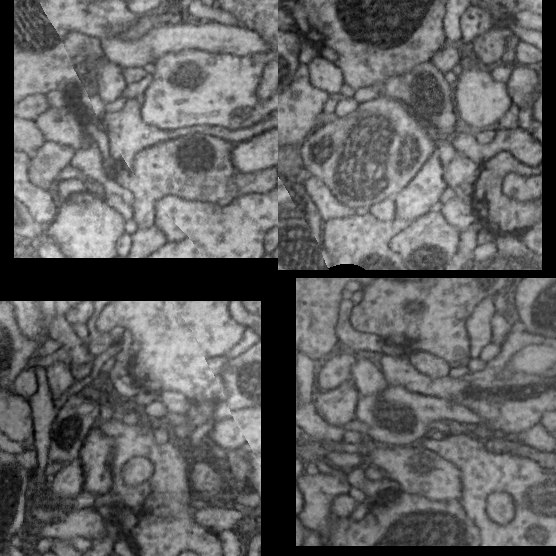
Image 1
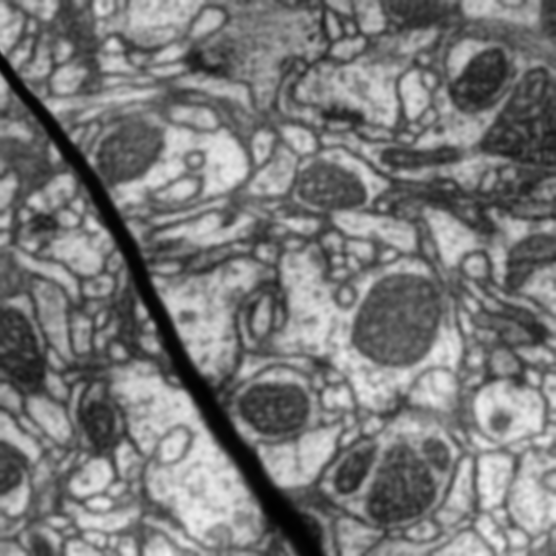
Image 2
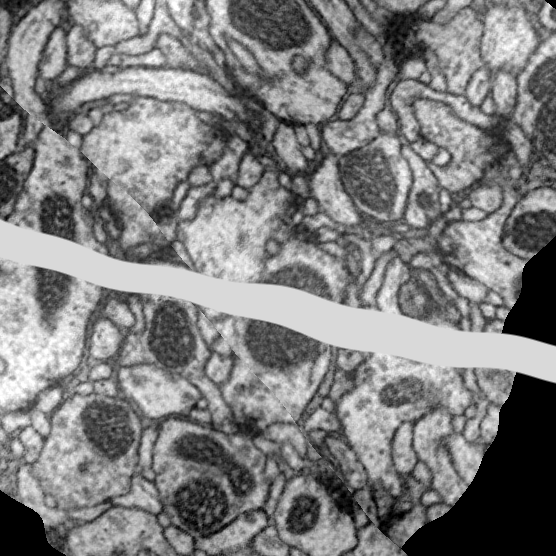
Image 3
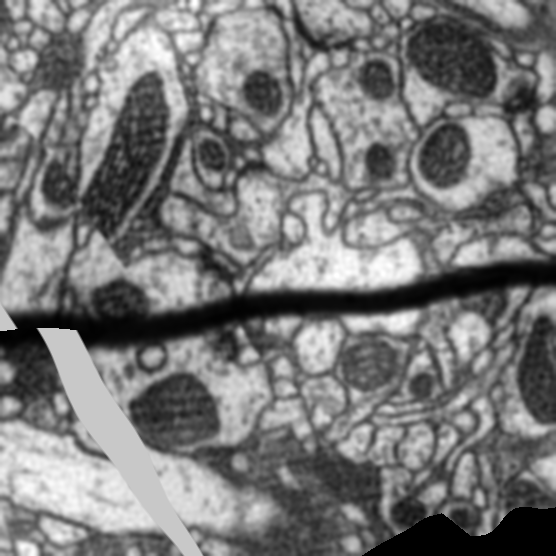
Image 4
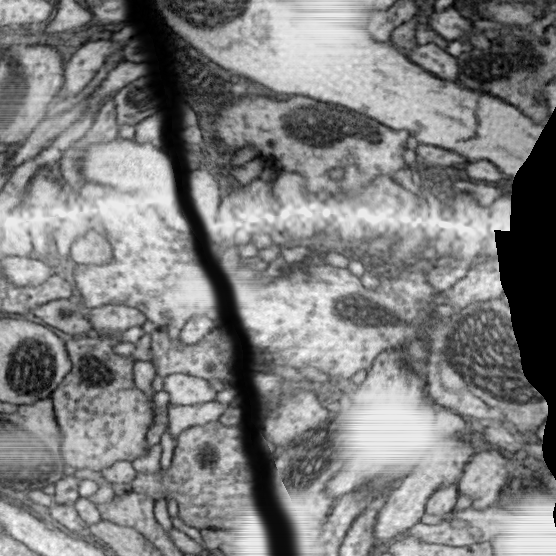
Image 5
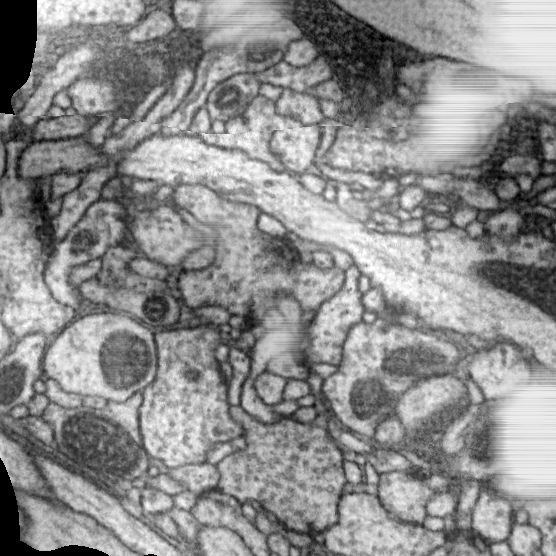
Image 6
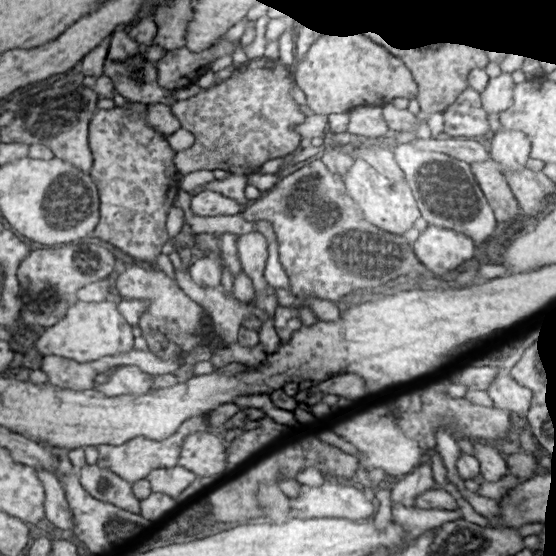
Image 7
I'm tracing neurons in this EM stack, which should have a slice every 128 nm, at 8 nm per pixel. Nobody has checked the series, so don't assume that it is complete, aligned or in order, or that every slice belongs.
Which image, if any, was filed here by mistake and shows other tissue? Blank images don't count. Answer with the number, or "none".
none

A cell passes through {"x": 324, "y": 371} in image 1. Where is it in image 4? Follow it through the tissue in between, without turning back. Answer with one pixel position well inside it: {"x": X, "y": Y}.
{"x": 282, "y": 387}

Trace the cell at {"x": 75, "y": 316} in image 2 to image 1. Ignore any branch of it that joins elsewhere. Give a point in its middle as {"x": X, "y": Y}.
{"x": 61, "y": 377}

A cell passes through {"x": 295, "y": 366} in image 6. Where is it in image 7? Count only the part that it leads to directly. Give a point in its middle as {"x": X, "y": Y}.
{"x": 322, "y": 243}

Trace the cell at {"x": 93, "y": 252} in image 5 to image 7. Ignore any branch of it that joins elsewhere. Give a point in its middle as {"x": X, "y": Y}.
{"x": 129, "y": 309}

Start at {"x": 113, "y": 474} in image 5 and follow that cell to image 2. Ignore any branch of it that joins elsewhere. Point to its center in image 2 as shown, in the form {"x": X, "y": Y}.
{"x": 355, "y": 538}

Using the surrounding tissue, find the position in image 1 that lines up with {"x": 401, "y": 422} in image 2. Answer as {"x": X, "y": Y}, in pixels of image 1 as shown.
{"x": 378, "y": 102}

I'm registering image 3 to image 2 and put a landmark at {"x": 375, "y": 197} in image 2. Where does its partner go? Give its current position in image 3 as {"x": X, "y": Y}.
{"x": 393, "y": 220}

